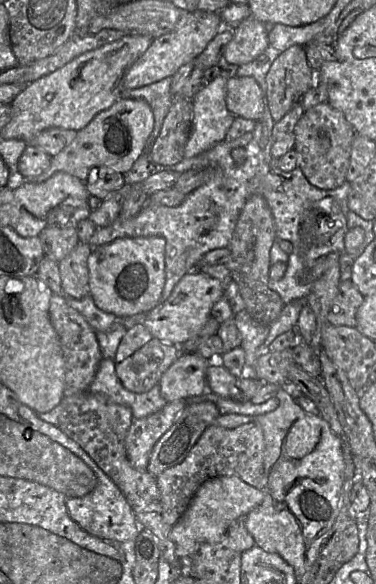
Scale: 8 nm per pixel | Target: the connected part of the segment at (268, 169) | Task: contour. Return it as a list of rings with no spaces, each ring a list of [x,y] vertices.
[[[264,96],[264,111],[256,121],[252,140],[244,147],[245,161],[242,165],[228,166],[228,170],[213,170],[212,177],[188,194],[177,207],[146,204],[132,218],[118,217],[110,225],[96,228],[89,245],[96,248],[118,238],[149,236],[165,238],[165,283],[161,295],[161,301],[164,301],[185,274],[195,271],[205,253],[217,248],[228,248],[245,202],[252,195],[261,195],[271,209],[276,238],[292,244],[283,277],[268,283],[269,288],[279,294],[285,305],[308,296],[312,284],[304,281],[305,269],[316,259],[326,257],[330,253],[339,254],[342,281],[349,280],[354,259],[346,254],[344,237],[348,231],[346,215],[349,212],[348,194],[351,183],[345,181],[336,189],[322,190],[310,184],[298,167],[288,172],[281,171],[277,167],[278,158],[272,158],[271,155],[271,147],[275,142],[272,136],[274,124]]]

